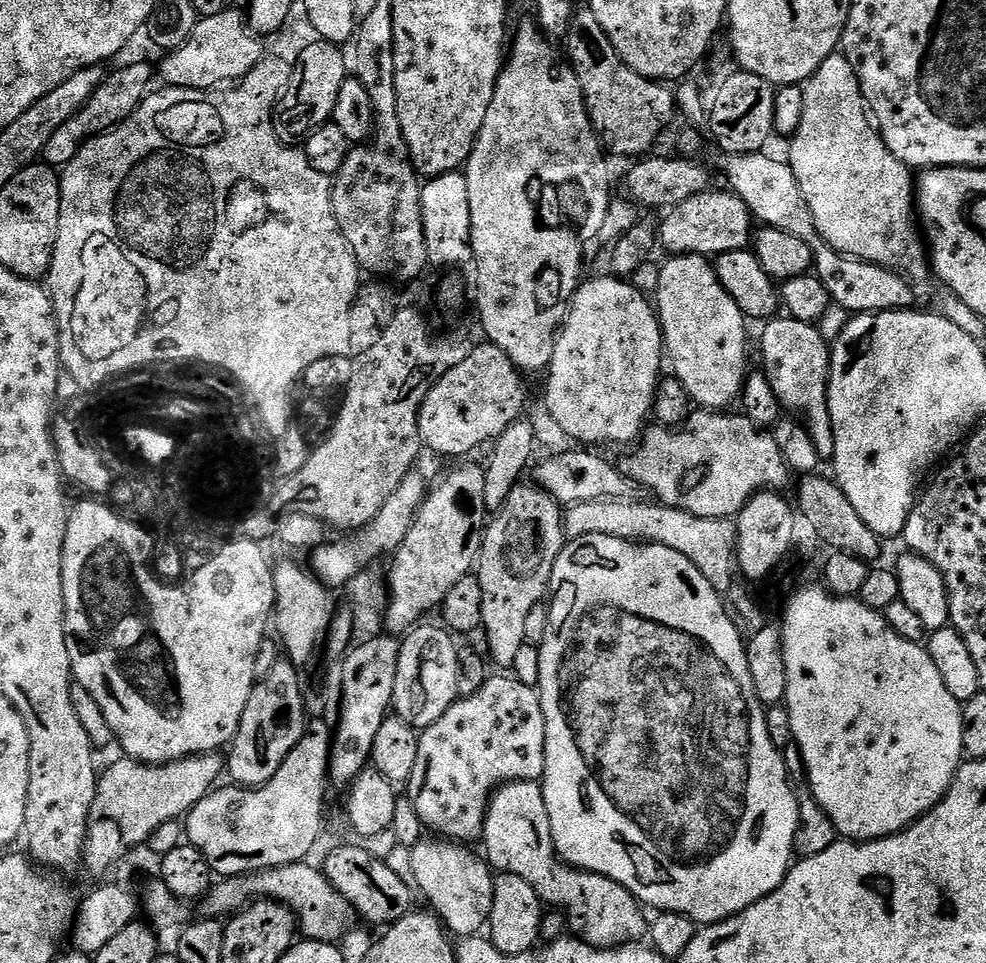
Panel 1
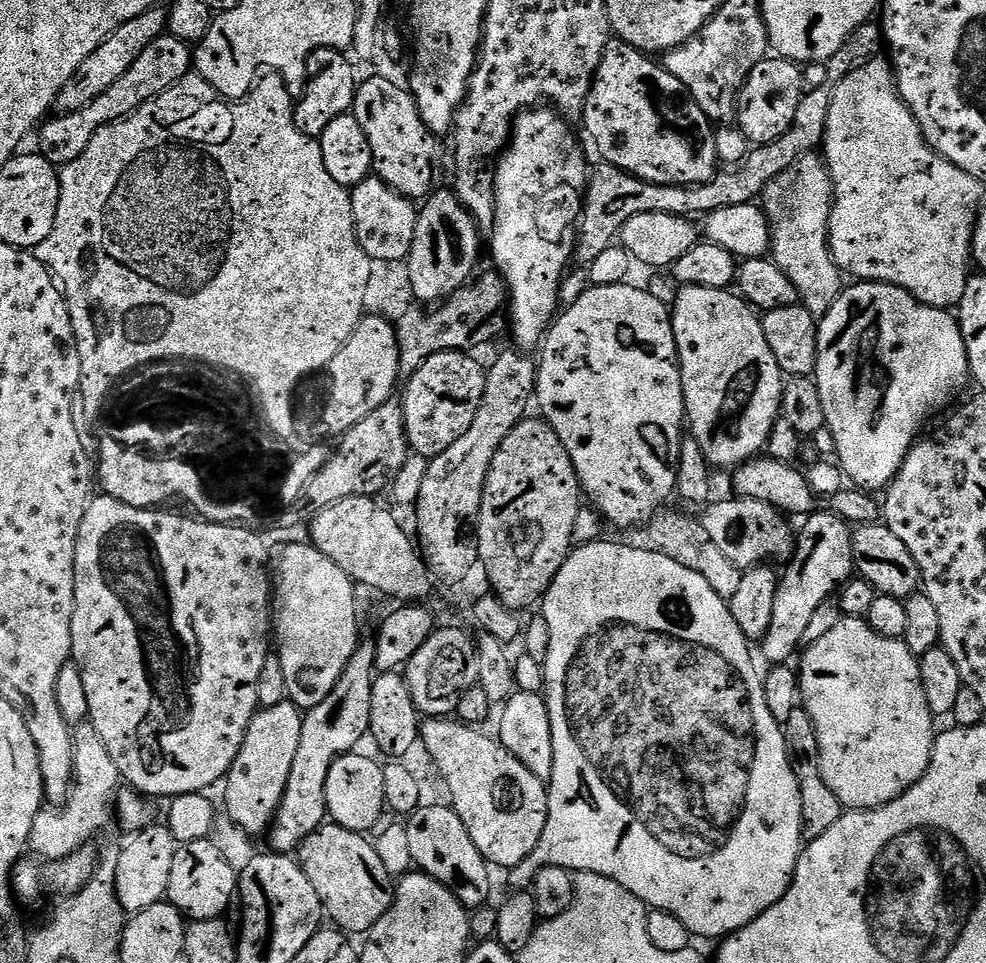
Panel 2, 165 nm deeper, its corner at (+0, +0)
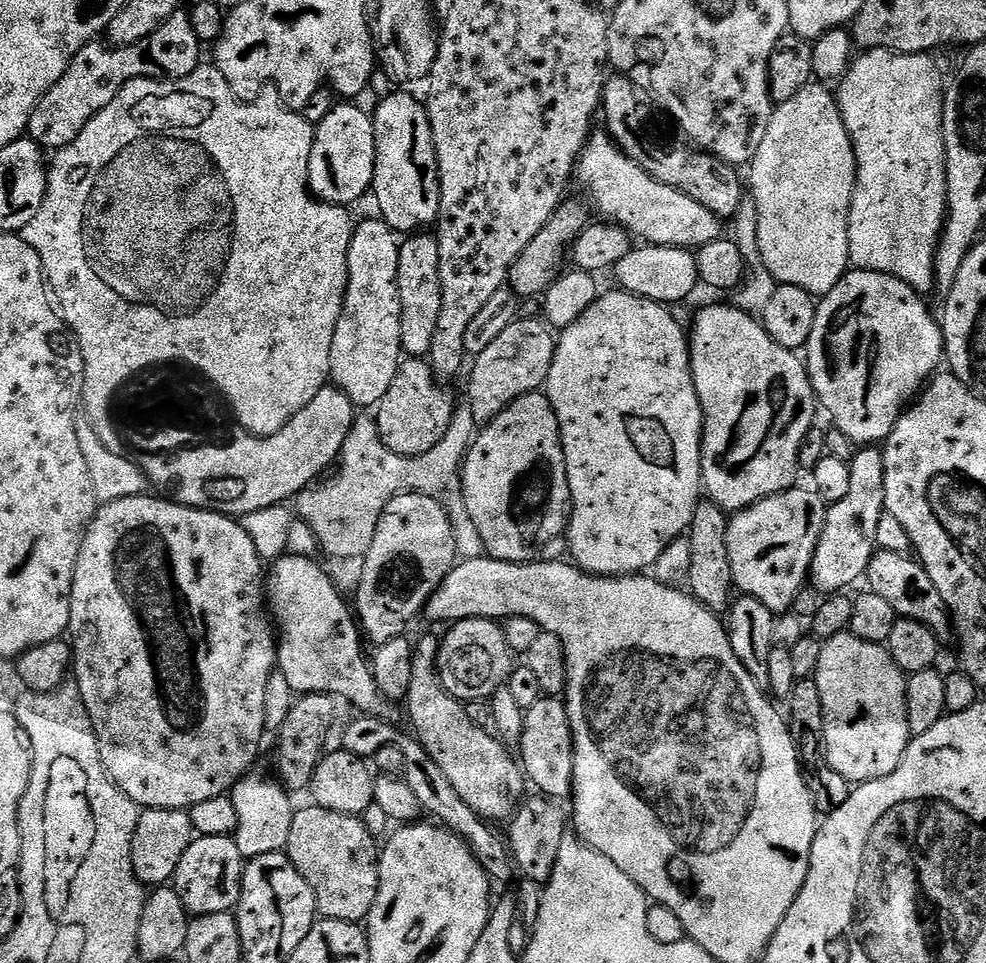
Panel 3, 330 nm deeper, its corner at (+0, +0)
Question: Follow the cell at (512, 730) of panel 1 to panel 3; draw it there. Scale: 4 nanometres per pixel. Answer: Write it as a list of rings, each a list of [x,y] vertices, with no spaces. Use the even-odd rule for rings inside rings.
[[[545,695],[534,702],[534,706],[526,709],[518,756],[527,779],[536,783],[535,791],[539,795],[556,802],[567,801],[571,797],[574,782],[574,738],[568,705],[563,699]]]

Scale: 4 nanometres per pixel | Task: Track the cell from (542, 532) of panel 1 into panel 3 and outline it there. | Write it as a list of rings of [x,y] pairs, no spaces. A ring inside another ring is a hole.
[[[543,391],[518,398],[502,414],[479,429],[472,449],[464,459],[464,505],[483,549],[493,560],[526,564],[535,561],[550,538],[565,535],[572,515],[572,495],[566,474],[566,458],[554,406]]]

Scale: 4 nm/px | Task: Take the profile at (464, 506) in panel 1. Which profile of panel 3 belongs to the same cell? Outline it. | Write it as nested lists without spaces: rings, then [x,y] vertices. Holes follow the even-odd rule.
[[[517,318],[506,326],[494,342],[490,342],[490,346],[486,346],[474,356],[467,373],[469,376],[466,404],[471,408],[477,425],[490,423],[515,400],[531,392],[541,391],[547,385],[550,366],[556,353],[556,342],[557,337],[553,329],[543,319]]]

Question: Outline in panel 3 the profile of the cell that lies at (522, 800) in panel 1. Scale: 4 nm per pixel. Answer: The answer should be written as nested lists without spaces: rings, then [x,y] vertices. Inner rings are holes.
[[[424,636],[420,640],[420,644],[418,640],[412,654],[414,674],[410,674],[410,690],[406,697],[408,716],[412,719],[413,726],[416,727],[414,736],[450,778],[450,783],[458,790],[462,800],[472,807],[477,815],[488,822],[493,822],[493,820],[511,821],[526,796],[526,792],[524,792],[526,772],[521,761],[513,753],[512,757],[508,753],[511,751],[489,729],[475,725],[468,717],[467,707],[448,693],[440,677],[440,668],[436,665],[438,657],[440,657],[440,640],[437,637]]]

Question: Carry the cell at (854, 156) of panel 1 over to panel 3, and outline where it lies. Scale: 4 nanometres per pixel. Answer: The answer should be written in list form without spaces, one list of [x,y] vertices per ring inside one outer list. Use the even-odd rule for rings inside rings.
[[[870,48],[861,51],[853,59],[852,65],[839,81],[838,99],[840,113],[846,122],[846,130],[852,139],[852,149],[856,155],[856,189],[852,195],[850,218],[848,219],[848,237],[850,238],[850,263],[859,271],[886,273],[906,282],[916,292],[931,293],[935,287],[935,256],[940,244],[940,235],[944,233],[944,217],[948,215],[948,171],[944,161],[944,94],[946,83],[940,77],[940,68],[936,65],[935,55],[919,52],[906,54],[894,52],[890,48]]]

